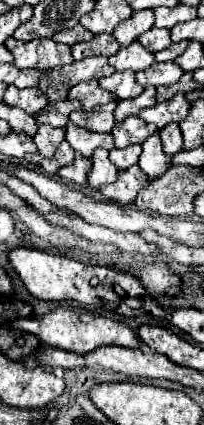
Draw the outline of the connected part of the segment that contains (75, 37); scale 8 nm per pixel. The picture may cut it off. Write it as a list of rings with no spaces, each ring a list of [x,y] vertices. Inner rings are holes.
[[[76,24],[74,28],[70,28],[70,30],[64,30],[64,32],[58,32],[56,36],[54,36],[54,40],[56,42],[64,42],[64,44],[78,44],[78,42],[88,42],[92,38],[92,32],[88,32],[84,26],[80,26],[80,24]]]

